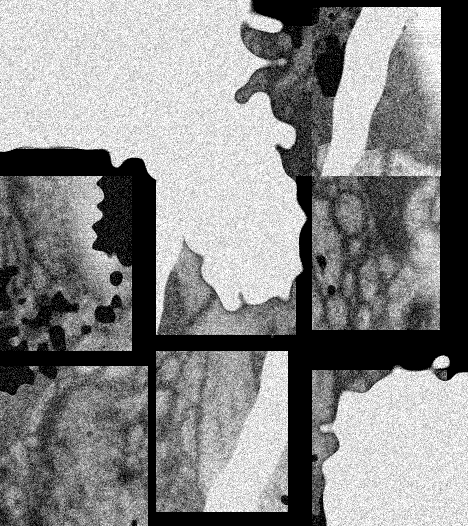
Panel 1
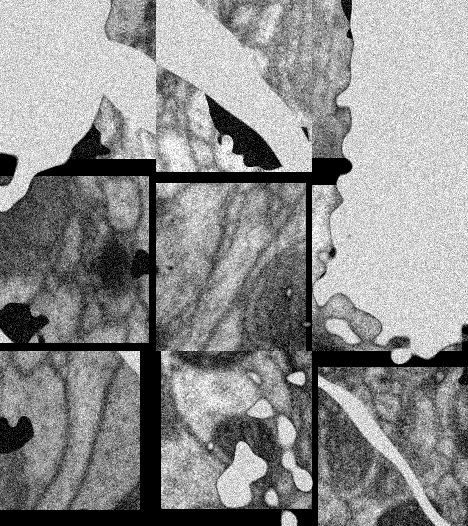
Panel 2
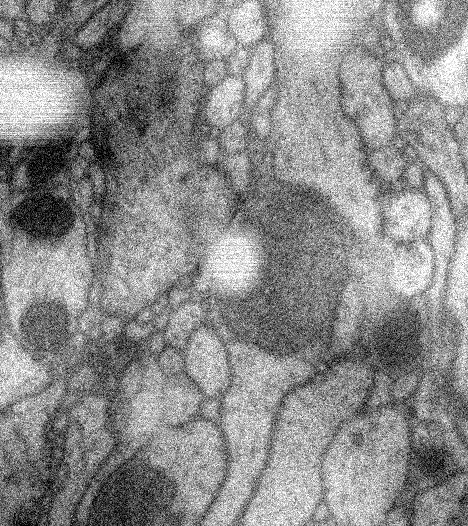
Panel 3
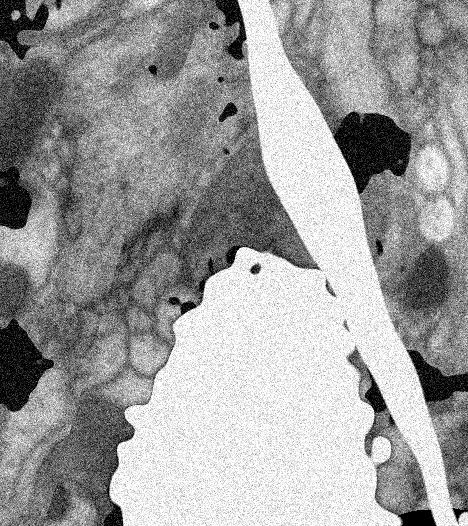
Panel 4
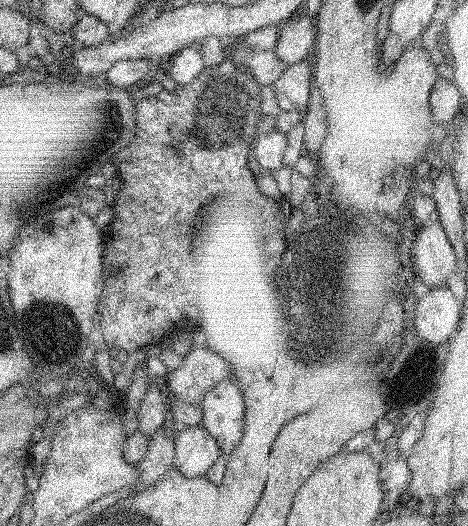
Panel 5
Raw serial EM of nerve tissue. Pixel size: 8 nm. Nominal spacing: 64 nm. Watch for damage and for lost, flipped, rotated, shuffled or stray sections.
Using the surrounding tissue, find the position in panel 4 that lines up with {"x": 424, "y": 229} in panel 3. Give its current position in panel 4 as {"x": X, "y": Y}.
{"x": 443, "y": 184}

